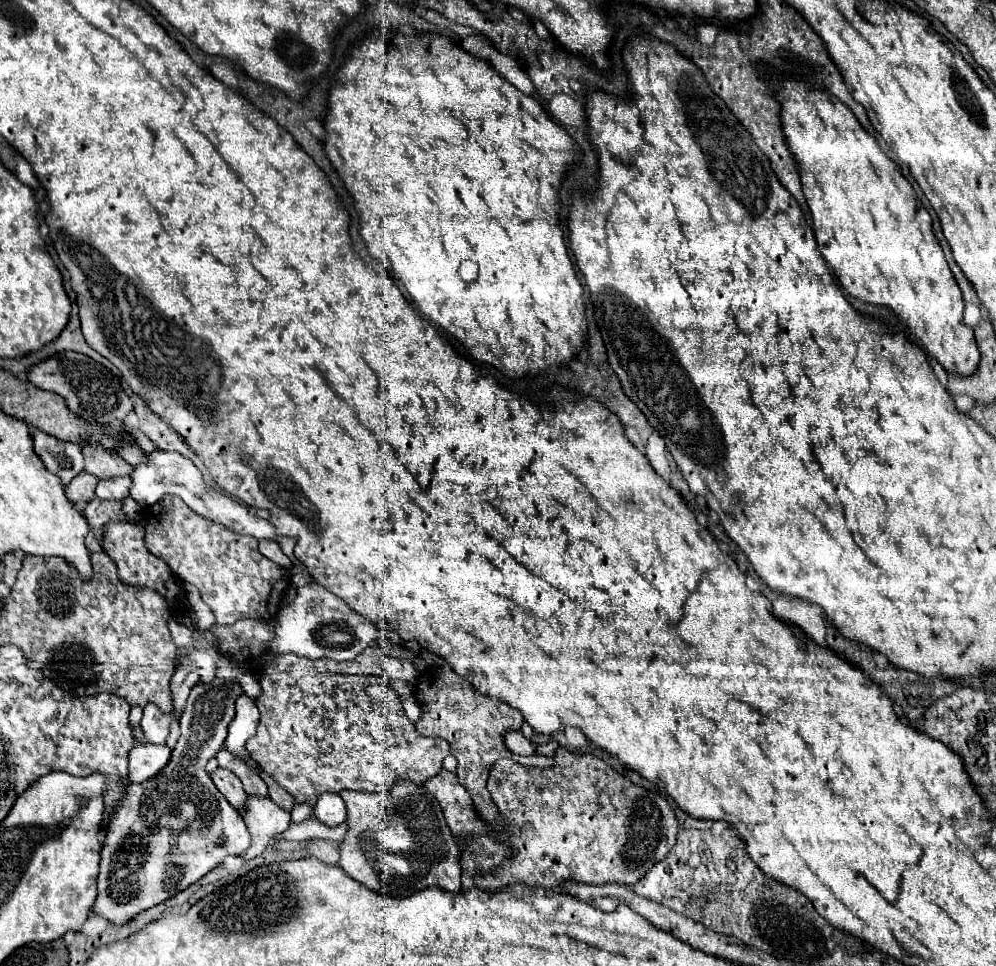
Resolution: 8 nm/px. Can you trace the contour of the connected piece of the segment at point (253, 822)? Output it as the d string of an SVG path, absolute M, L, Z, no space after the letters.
M250 797L246 811L248 815L244 817L244 823L248 825L252 843L244 855L244 861L250 861L258 857L278 833L284 833L288 829L290 813L274 805L270 799L262 797Z

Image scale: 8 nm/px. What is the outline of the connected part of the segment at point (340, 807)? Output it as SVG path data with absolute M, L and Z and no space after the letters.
M322 793L314 805L312 817L318 817L330 827L346 821L346 805L338 793Z

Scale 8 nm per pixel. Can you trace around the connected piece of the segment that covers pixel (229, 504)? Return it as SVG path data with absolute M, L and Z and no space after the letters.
M154 451L154 453L150 453L148 461L142 463L142 465L138 465L138 467L134 467L134 471L132 471L130 477L132 477L130 495L132 495L132 499L140 507L156 505L164 495L178 495L180 499L184 499L184 503L192 511L196 511L204 519L210 519L214 523L220 523L220 525L232 529L234 533L252 535L256 539L272 539L272 537L276 537L274 525L270 521L256 517L254 511L250 511L246 505L234 501L232 497L212 491L204 483L204 479L202 479L200 471L196 469L196 465L188 457L184 457L184 455L176 453L176 451L172 451L172 453L168 453L168 451Z

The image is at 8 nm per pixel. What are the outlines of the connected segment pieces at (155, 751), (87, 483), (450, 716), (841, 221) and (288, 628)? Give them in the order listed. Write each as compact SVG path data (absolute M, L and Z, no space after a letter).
M140 745L130 751L130 781L142 783L156 777L170 761L172 749L166 745Z
M80 473L70 481L70 485L66 485L66 495L74 503L92 501L96 483L98 483L98 477L94 477L92 473Z
M448 663L428 667L420 675L414 695L422 709L420 719L414 723L416 731L422 733L424 737L442 737L450 743L452 755L458 759L456 775L460 779L460 785L464 785L464 789L470 793L474 807L484 821L494 825L500 821L498 809L494 807L486 789L488 771L494 765L494 761L498 761L500 757L514 757L522 765L534 765L540 769L552 765L552 757L542 757L542 755L522 757L522 755L510 753L504 745L504 735L508 731L521 728L524 719L520 711L508 707L502 701L480 695L478 691L470 687L470 683L466 683L466 679L456 675Z
M778 75L774 81L770 81L772 89L776 91L778 95L778 101L782 105L782 129L784 129L784 135L786 135L786 143L790 145L790 151L794 155L794 159L800 163L800 177L802 177L802 191L806 195L806 201L808 201L808 207L810 207L810 213L812 213L812 223L814 223L814 235L816 235L816 243L818 243L818 249L822 253L822 257L826 259L826 263L832 267L834 275L838 277L838 281L842 283L844 291L848 295L852 295L854 299L866 303L866 305L878 305L878 307L888 307L892 313L896 313L896 317L906 325L906 329L910 331L912 337L916 337L924 351L928 353L930 359L934 359L936 363L940 363L948 373L956 373L960 377L968 377L968 375L974 375L974 371L978 371L978 365L980 365L980 351L978 351L978 345L976 345L976 339L974 339L974 329L964 325L964 317L962 317L962 311L964 311L964 299L962 299L962 293L960 293L960 287L952 275L952 271L948 269L948 263L944 259L944 253L942 253L942 247L938 243L938 239L934 237L932 233L932 219L930 219L930 213L924 209L920 197L916 195L914 187L910 185L908 179L902 177L898 165L894 161L890 161L878 147L876 139L872 135L868 135L862 125L858 123L858 119L852 115L852 111L842 105L834 95L828 95L824 89L816 89L816 87L808 87L806 83L802 81L796 81L796 79L784 79L778 81Z
M312 583L300 587L296 599L282 611L278 611L276 637L269 643L268 649L276 655L296 653L310 659L326 657L334 661L353 661L366 647L372 647L376 639L378 639L378 627L370 619L352 611L342 599L326 591L322 585Z

